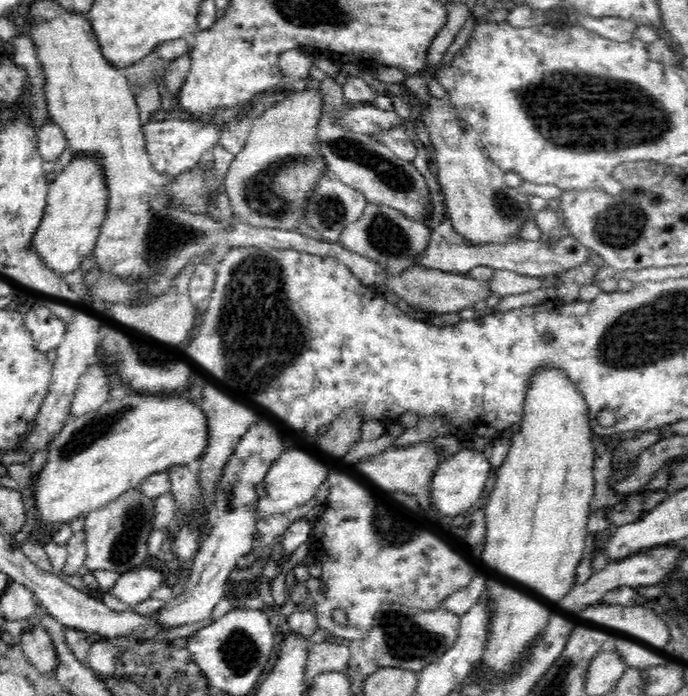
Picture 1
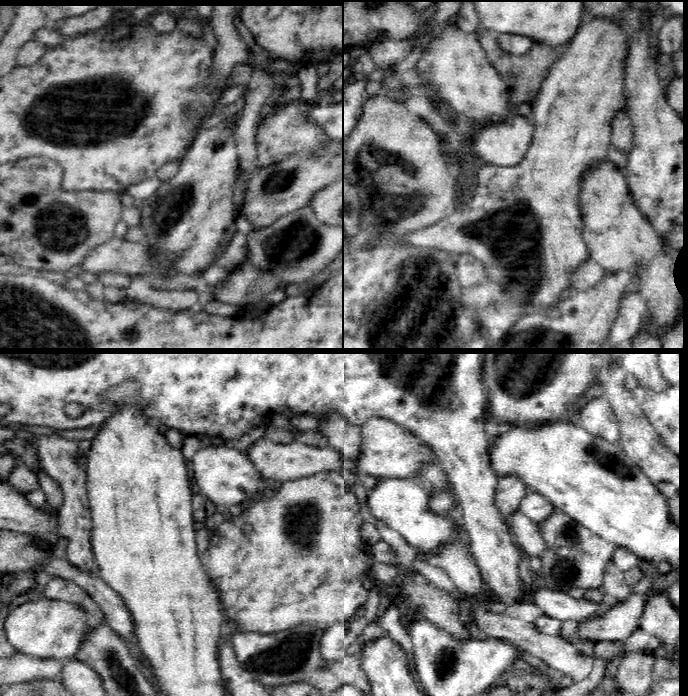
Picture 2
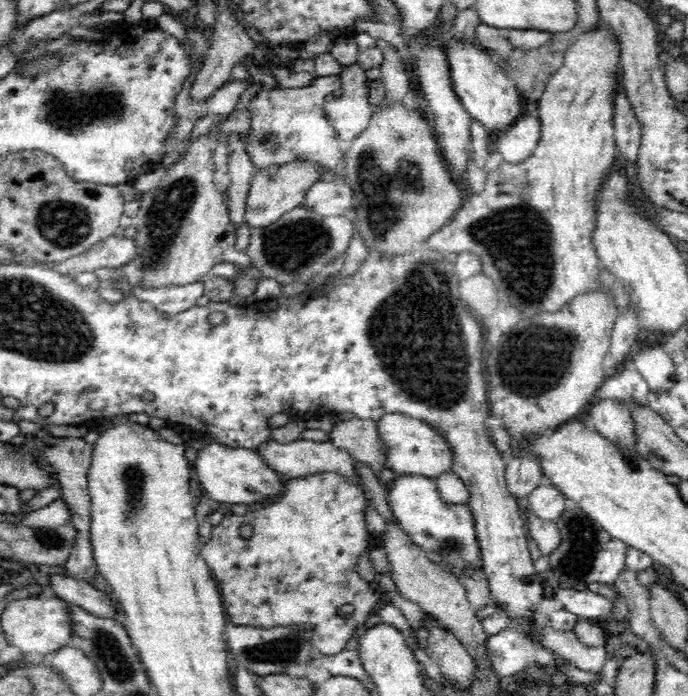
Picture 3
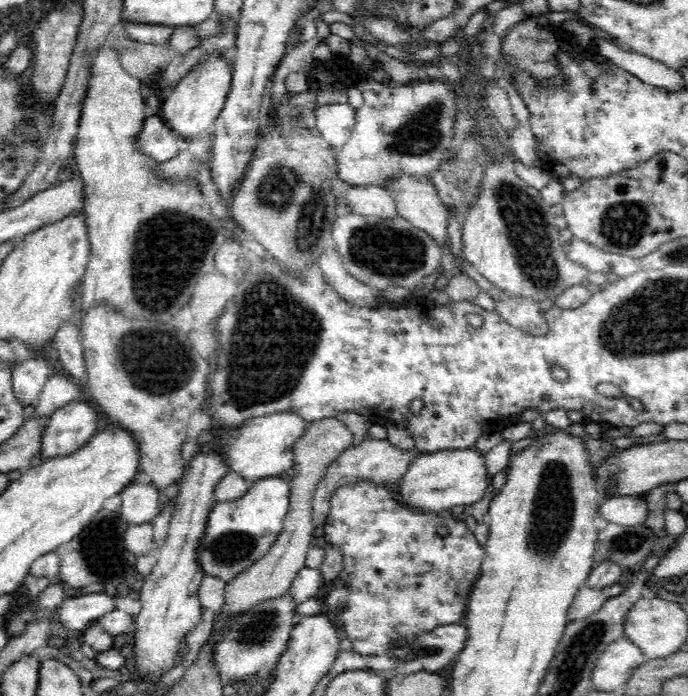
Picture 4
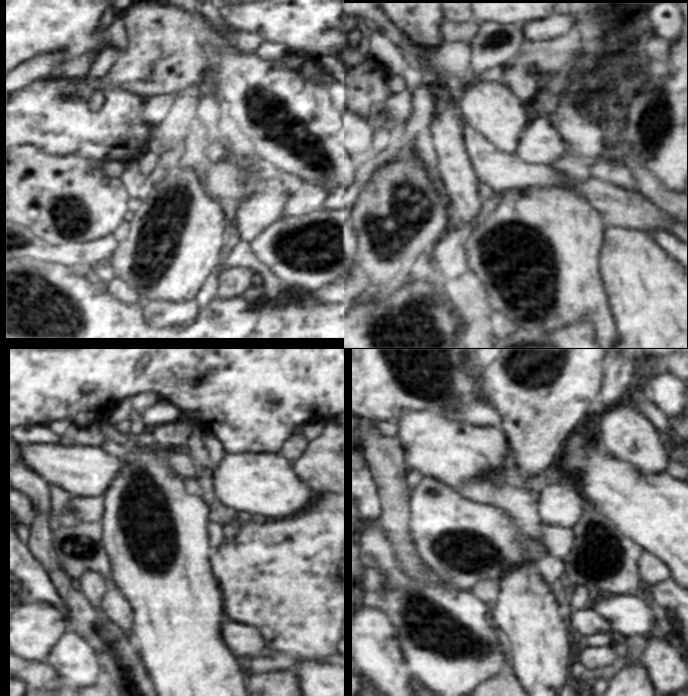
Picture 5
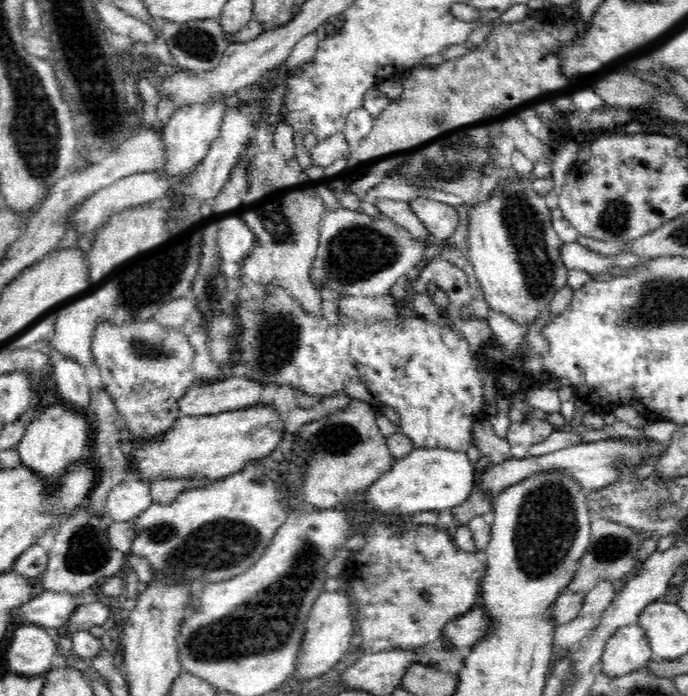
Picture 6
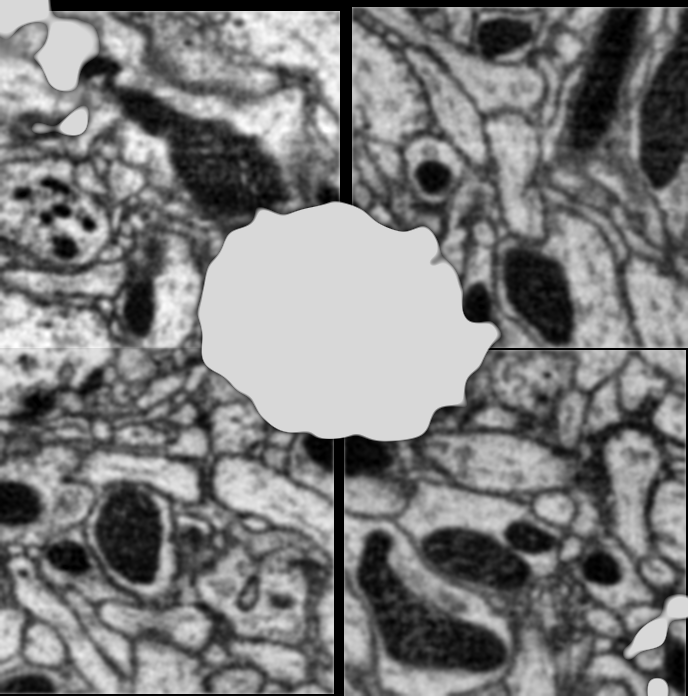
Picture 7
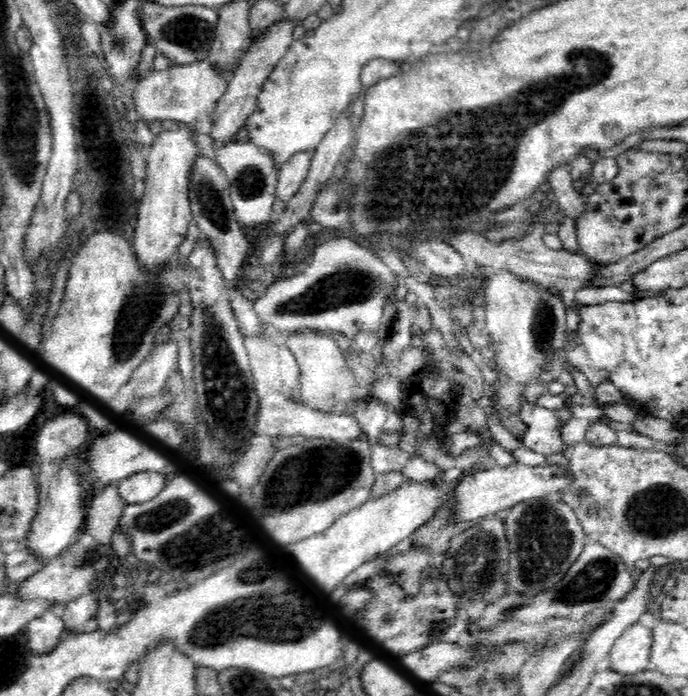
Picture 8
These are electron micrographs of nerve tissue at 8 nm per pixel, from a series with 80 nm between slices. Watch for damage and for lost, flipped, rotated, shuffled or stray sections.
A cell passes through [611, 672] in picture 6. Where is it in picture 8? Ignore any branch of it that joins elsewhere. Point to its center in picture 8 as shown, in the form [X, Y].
[632, 654]

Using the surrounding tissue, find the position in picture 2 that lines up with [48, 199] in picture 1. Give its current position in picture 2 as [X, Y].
[628, 190]

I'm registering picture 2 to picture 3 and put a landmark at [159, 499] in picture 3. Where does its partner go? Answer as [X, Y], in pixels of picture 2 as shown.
[159, 505]

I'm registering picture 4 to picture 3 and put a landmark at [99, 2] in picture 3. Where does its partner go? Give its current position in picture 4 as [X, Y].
[588, 2]

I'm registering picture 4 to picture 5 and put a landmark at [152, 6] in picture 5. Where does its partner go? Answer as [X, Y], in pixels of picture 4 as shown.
[540, 16]

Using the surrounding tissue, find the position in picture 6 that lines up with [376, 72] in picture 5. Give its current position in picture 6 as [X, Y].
[313, 77]

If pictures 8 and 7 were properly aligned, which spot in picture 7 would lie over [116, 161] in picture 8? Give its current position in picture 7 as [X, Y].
[569, 156]

